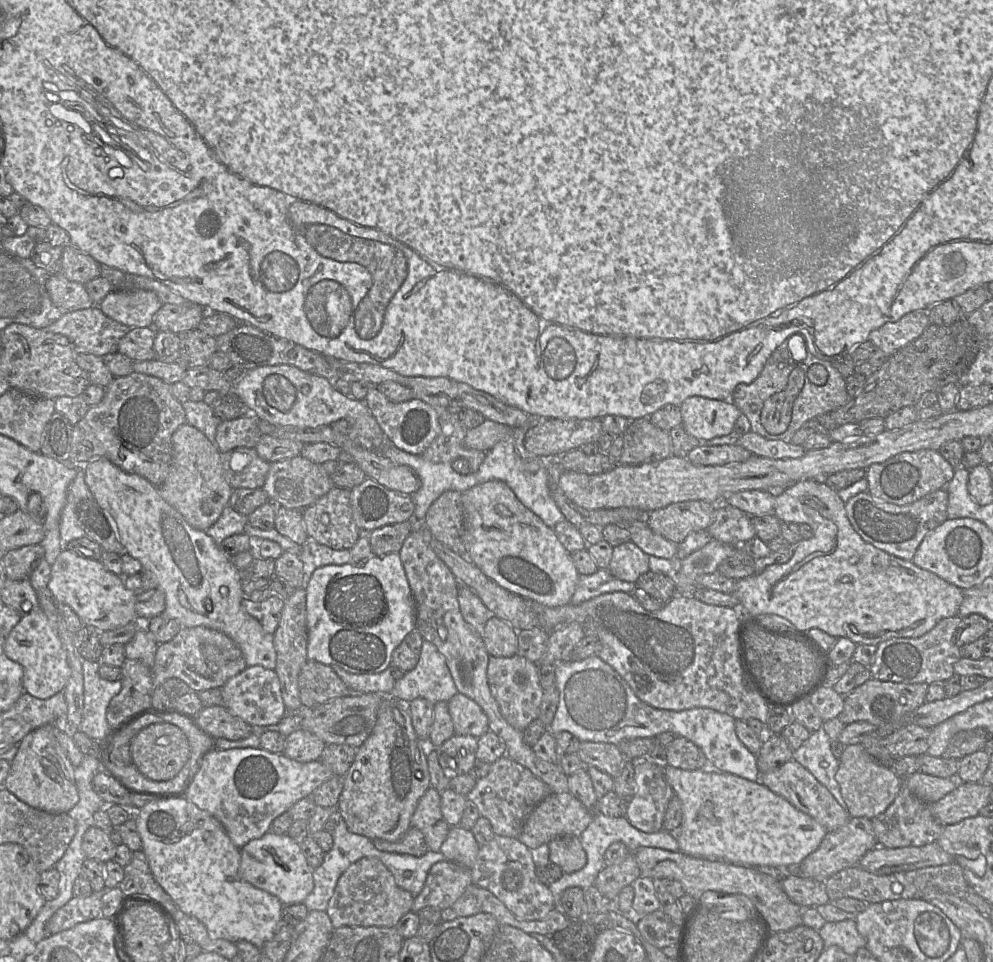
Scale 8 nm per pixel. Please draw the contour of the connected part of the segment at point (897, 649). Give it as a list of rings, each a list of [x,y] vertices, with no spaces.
[[[958,615],[942,619],[929,632],[918,638],[891,638],[877,645],[875,660],[869,667],[871,679],[894,683],[944,682],[954,675],[953,666],[962,658],[954,643],[954,634],[962,618]]]

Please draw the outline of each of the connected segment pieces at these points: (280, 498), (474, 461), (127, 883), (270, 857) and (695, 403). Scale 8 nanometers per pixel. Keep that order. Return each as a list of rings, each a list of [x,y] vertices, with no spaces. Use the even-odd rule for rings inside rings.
[[[297,455],[285,460],[272,462],[263,485],[269,500],[277,507],[303,510],[328,493],[334,484],[330,475],[320,466],[310,460]]]
[[[447,407],[446,410],[439,411],[440,432],[431,445],[425,449],[420,456],[430,462],[450,464],[455,459],[464,458],[468,460],[471,467],[471,472],[476,472],[483,463],[486,457],[486,452],[470,449],[465,446],[464,439],[468,429],[463,426],[458,417],[458,412],[460,409],[463,408]]]
[[[142,850],[134,851],[132,860],[124,868],[124,878],[119,884],[123,894],[142,893],[160,901],[171,913],[179,909],[171,897],[156,882]]]
[[[272,831],[241,848],[240,878],[276,896],[284,905],[304,903],[314,888],[313,869],[308,865],[299,843],[288,834]]]
[[[701,396],[689,397],[679,407],[682,415],[681,426],[700,443],[731,433],[741,414],[731,400]]]

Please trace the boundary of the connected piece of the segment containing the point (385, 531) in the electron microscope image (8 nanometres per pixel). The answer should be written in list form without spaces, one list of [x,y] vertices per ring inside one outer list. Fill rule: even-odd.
[[[410,521],[385,525],[369,533],[371,550],[374,556],[398,553],[412,531]]]

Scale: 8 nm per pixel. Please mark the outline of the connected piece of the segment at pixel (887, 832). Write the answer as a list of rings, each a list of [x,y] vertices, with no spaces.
[[[902,779],[902,785],[899,793],[889,807],[879,816],[872,819],[872,826],[878,845],[885,848],[902,848],[902,847],[920,847],[936,841],[941,835],[944,826],[937,822],[932,816],[930,810],[931,804],[922,802],[905,784],[905,779]]]

